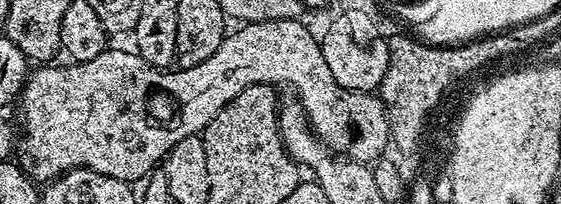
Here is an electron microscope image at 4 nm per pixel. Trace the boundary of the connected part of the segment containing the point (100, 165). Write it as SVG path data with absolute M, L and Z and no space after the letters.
M298 19L244 22L236 26L239 27L236 31L234 28L224 35L221 45L217 45L217 53L213 53L209 61L182 69L150 67L131 49L106 49L93 60L72 62L69 67L36 66L17 100L17 108L23 114L24 131L17 147L20 154L17 155L17 162L24 173L39 185L46 185L60 175L80 169L135 185L146 180L162 164L181 137L203 132L209 121L213 121L213 117L217 117L217 113L221 113L221 109L225 109L225 105L229 105L229 101L233 101L241 89L258 83L284 83L296 91L292 92L303 104L308 121L325 146L354 163L374 164L391 143L391 123L387 120L383 100L375 93L339 87L325 61L322 42L304 23Z

